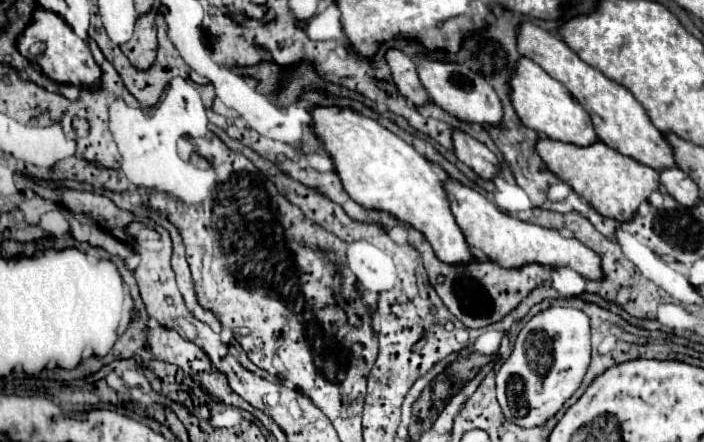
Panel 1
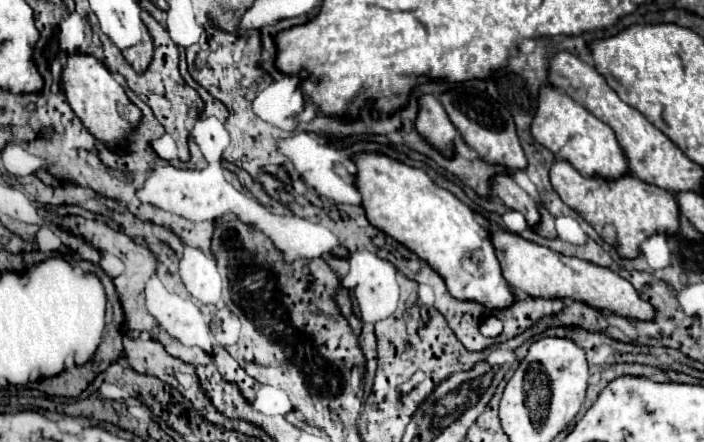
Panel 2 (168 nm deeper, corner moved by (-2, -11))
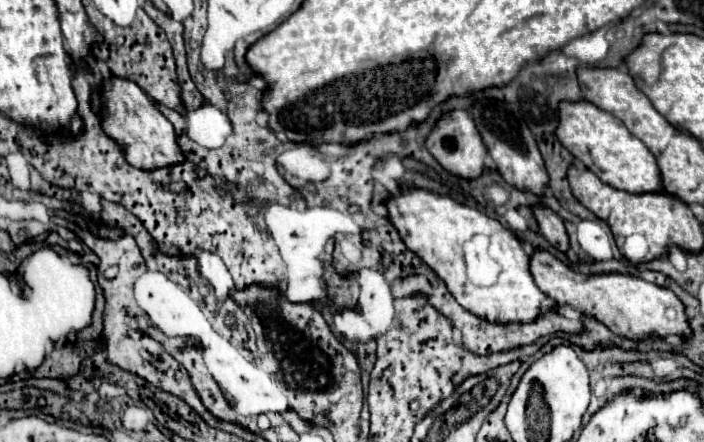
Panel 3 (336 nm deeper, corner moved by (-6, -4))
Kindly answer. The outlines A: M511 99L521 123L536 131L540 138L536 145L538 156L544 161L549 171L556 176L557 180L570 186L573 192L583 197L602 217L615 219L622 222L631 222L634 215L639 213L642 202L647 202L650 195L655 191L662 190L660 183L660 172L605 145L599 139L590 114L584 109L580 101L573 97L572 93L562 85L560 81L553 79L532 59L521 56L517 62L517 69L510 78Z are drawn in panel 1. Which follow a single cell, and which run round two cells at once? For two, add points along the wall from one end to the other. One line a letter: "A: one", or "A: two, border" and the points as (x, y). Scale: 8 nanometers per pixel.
A: two, border (540, 137), (572, 142), (579, 146), (588, 146), (601, 140)

